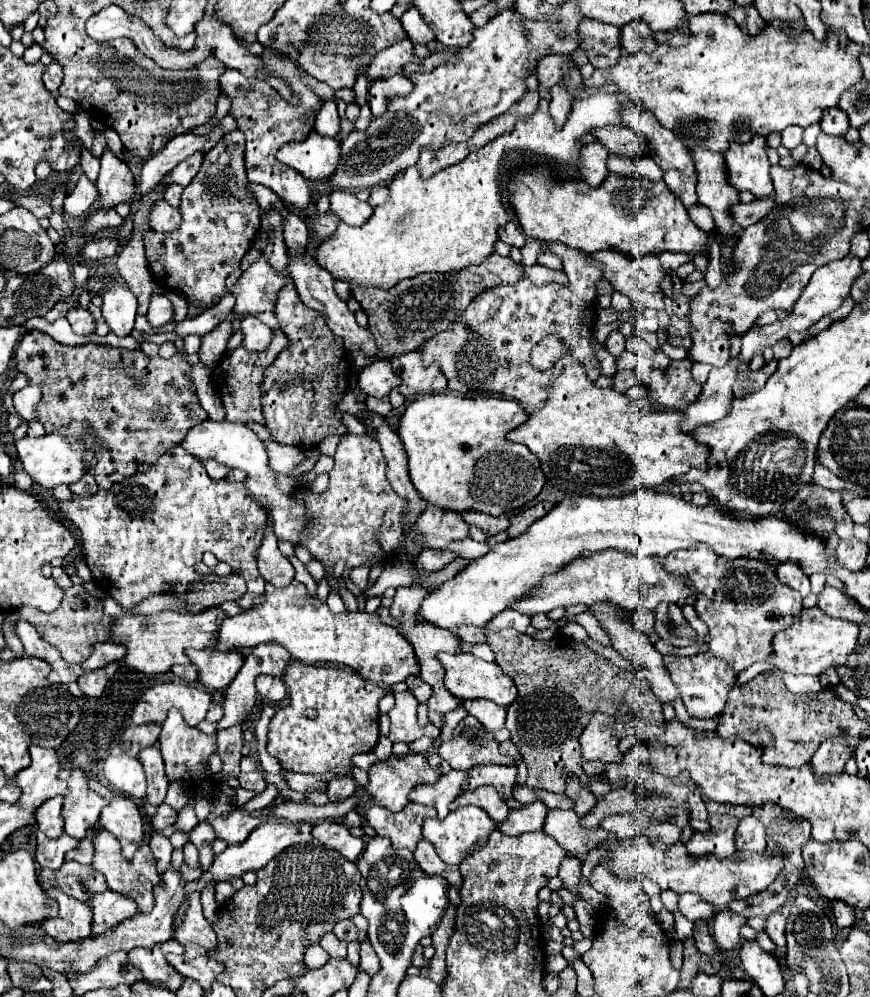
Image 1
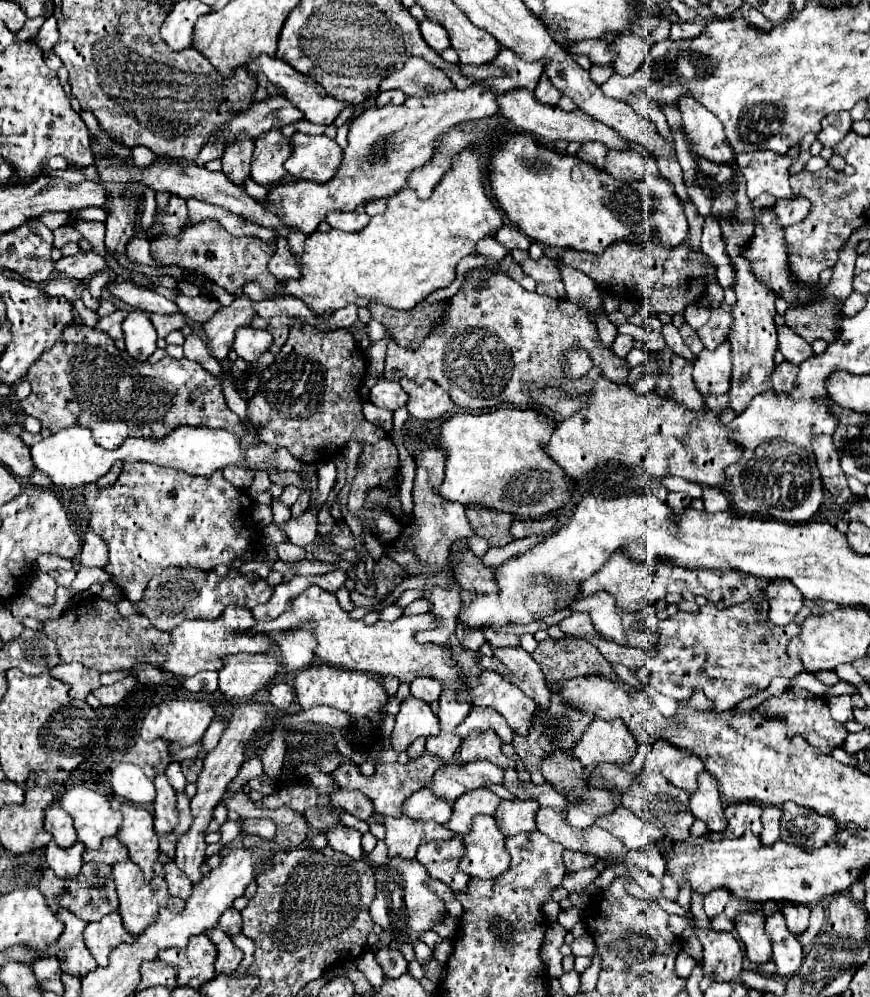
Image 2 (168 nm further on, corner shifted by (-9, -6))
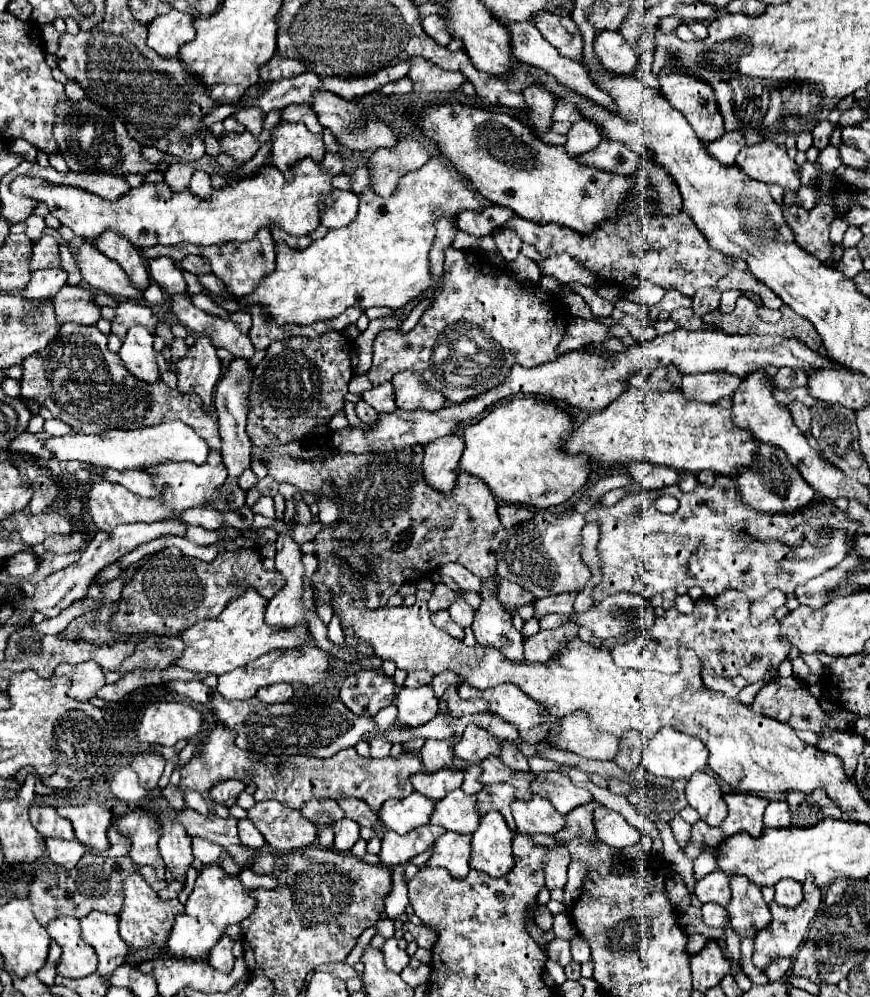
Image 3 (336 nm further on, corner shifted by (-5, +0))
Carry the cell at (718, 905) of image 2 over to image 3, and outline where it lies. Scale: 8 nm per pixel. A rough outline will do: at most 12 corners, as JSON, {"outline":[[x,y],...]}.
{"outline":[[724,871],[702,877],[696,897],[702,903],[728,905],[730,877]]}

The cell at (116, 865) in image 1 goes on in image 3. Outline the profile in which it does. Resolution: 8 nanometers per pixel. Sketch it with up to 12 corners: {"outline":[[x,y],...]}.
{"outline":[[140,873],[124,881],[120,937],[136,963],[170,959],[180,901],[160,901]]}

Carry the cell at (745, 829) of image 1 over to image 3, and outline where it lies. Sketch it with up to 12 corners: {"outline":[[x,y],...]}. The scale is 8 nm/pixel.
{"outline":[[772,801],[764,813],[766,827],[790,827],[786,801]]}

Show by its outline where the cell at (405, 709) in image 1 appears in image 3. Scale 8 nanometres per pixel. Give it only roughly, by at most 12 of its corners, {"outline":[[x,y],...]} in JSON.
{"outline":[[432,685],[402,687],[394,705],[400,723],[424,725],[438,713]]}

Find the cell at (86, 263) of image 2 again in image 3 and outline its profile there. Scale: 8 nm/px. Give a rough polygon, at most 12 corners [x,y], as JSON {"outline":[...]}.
{"outline":[[60,267],[34,271],[22,289],[26,299],[50,299],[64,287]]}

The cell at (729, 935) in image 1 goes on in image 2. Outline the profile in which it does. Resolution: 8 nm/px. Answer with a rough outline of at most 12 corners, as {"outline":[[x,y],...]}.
{"outline":[[696,929],[704,973],[734,981],[740,941],[730,931]]}

